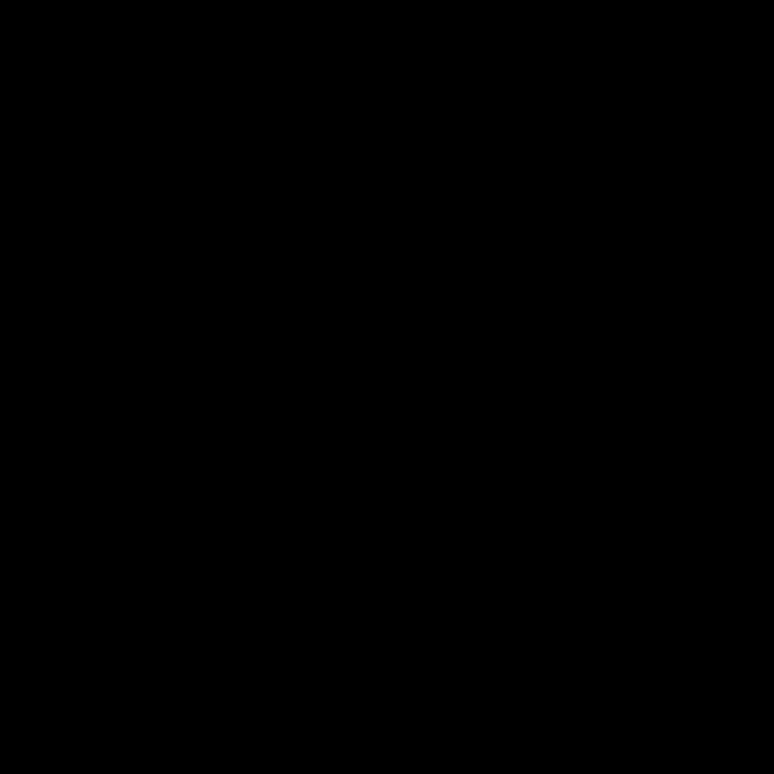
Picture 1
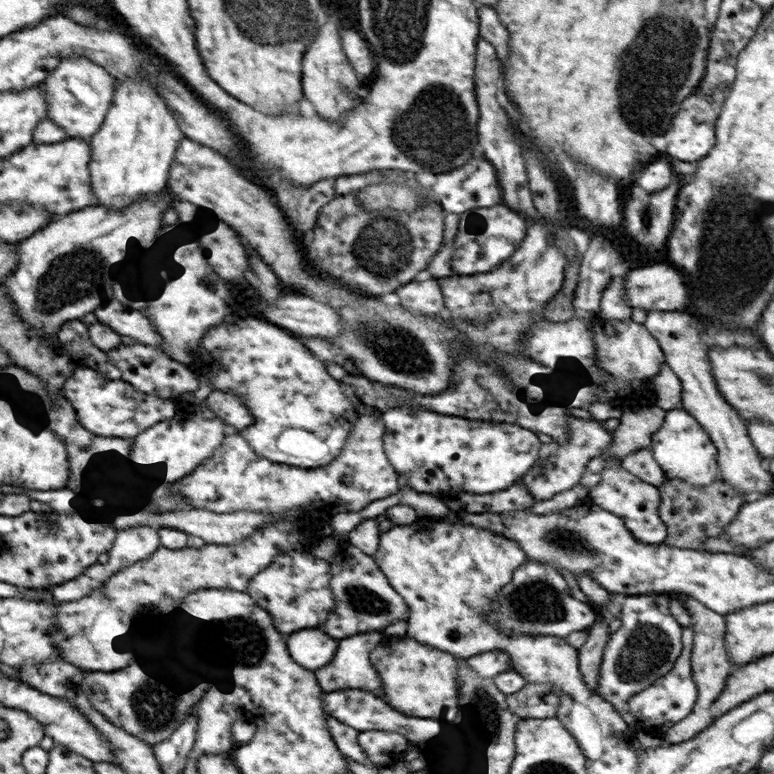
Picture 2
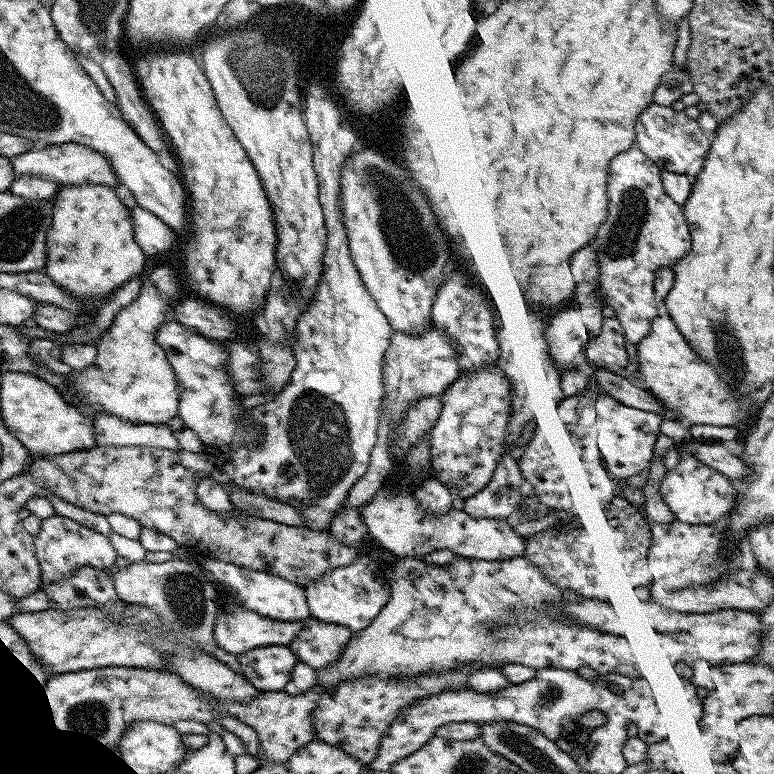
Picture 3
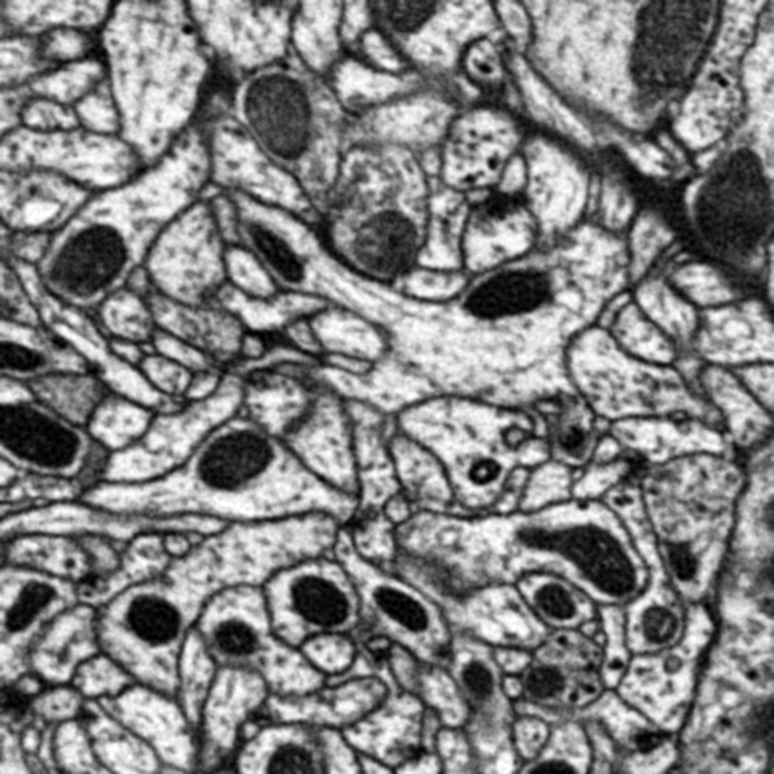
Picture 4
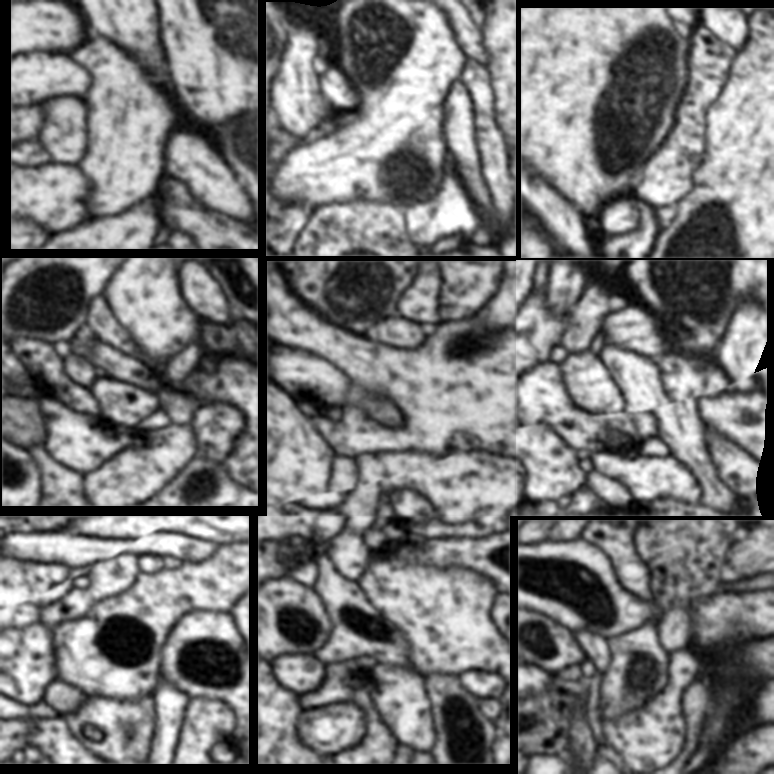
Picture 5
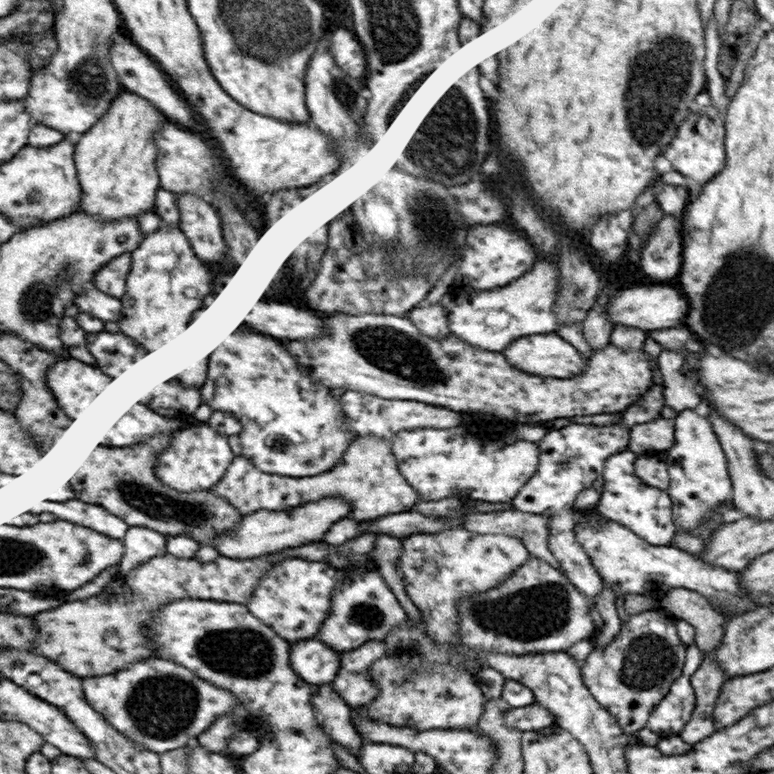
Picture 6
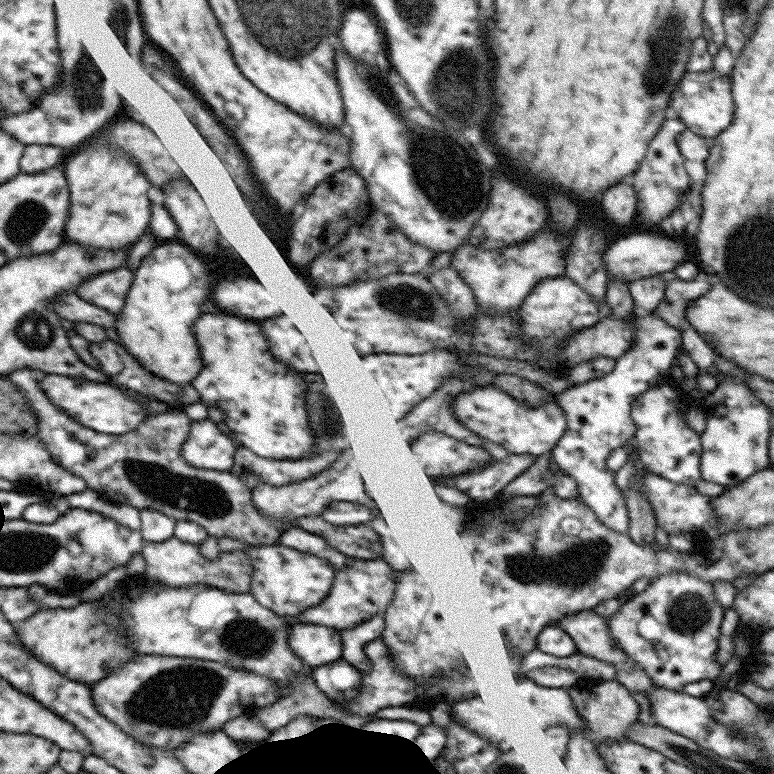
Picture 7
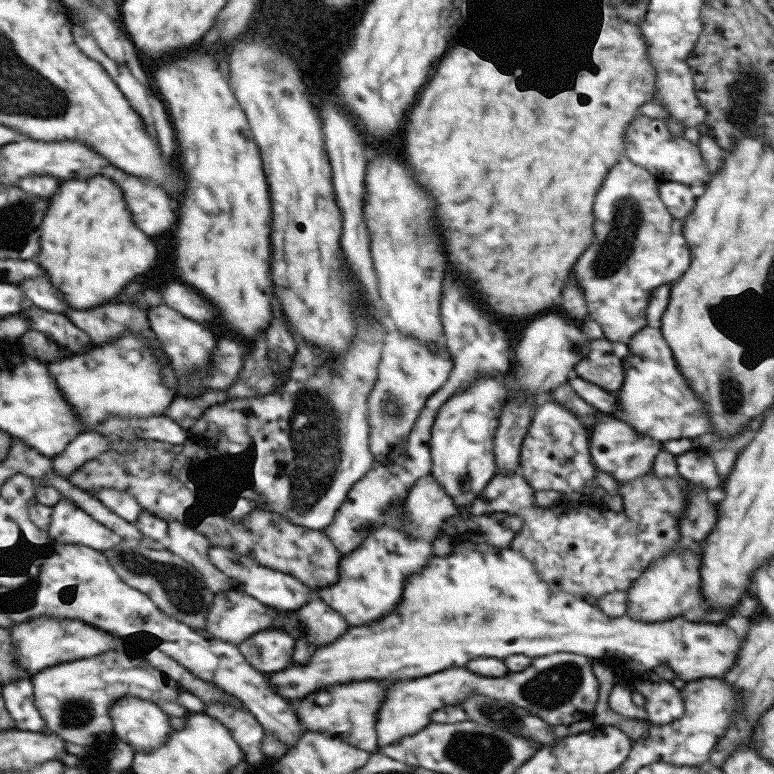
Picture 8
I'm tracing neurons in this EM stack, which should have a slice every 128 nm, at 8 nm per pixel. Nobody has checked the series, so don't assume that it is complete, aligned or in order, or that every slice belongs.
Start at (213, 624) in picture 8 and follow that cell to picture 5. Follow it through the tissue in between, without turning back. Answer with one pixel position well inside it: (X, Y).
(357, 629)

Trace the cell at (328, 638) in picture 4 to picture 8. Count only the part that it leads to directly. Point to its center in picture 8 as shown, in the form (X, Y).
(268, 652)

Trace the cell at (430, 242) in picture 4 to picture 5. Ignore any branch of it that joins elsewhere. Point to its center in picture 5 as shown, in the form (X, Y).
(420, 304)

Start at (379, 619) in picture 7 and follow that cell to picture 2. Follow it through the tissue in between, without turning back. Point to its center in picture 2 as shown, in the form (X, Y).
(352, 668)

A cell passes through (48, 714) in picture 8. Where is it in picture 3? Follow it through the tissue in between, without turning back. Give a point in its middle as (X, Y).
(92, 710)

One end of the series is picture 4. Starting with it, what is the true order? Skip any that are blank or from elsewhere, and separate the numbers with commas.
4, 5, 2, 6, 7, 3, 8

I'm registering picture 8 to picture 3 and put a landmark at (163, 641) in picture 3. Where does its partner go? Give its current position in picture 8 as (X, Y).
(165, 629)

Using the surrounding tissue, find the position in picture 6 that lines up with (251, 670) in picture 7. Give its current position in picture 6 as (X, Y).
(236, 683)

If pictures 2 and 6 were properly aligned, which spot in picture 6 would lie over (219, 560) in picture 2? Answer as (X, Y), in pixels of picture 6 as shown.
(229, 571)

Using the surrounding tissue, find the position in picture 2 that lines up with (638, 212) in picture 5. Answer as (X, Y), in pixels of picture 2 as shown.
(667, 161)

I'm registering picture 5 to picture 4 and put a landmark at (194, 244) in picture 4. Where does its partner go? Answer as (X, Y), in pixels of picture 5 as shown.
(161, 273)

